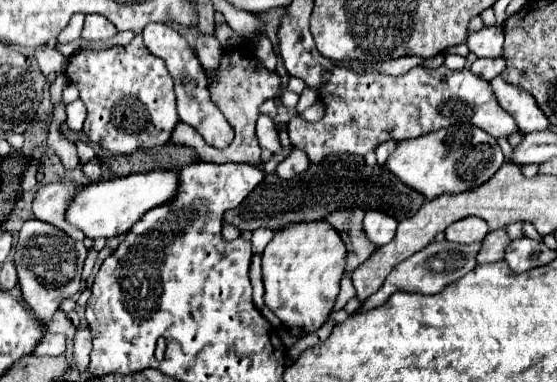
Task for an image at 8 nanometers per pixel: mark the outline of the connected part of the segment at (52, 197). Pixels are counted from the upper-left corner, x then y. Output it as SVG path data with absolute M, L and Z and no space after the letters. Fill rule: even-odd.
M48 183L36 191L32 211L34 217L40 221L46 221L76 241L83 241L84 233L66 221L66 209L70 205L70 199L78 193L76 185L66 183Z

